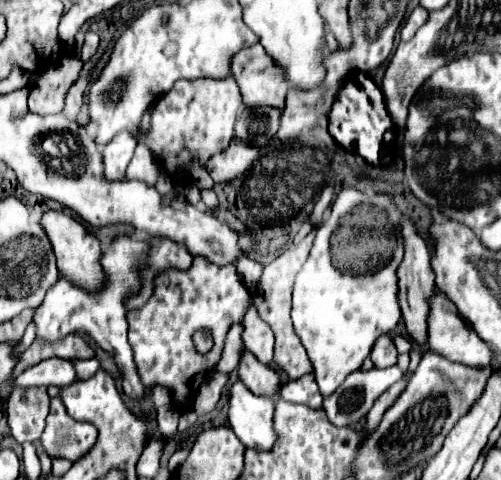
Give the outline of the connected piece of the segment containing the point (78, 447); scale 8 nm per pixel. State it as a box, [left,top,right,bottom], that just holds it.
[40,397,98,461]

